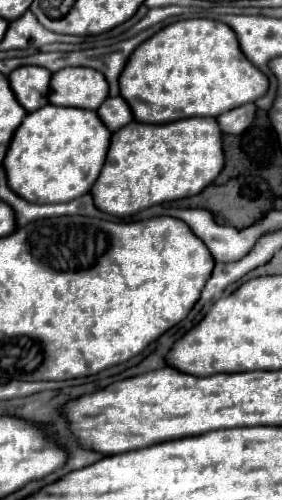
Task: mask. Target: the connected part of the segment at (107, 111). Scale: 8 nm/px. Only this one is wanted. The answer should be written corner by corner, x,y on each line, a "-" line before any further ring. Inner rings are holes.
109,97
101,109
97,109
97,113
111,131
117,131
133,121
133,111
123,97

